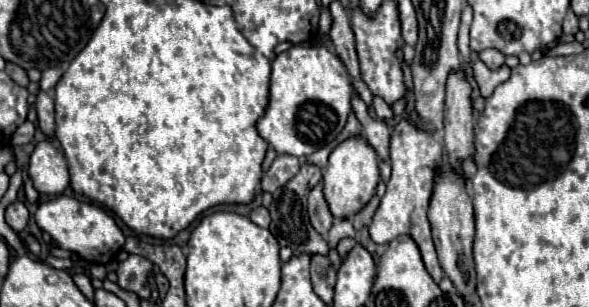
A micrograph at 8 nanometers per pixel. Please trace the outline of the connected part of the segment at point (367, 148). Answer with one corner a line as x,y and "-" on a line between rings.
351,136
335,146
329,154
329,162
323,174
323,192
325,200
337,218
351,218
357,214
375,194
379,182
379,156
373,146
363,136

